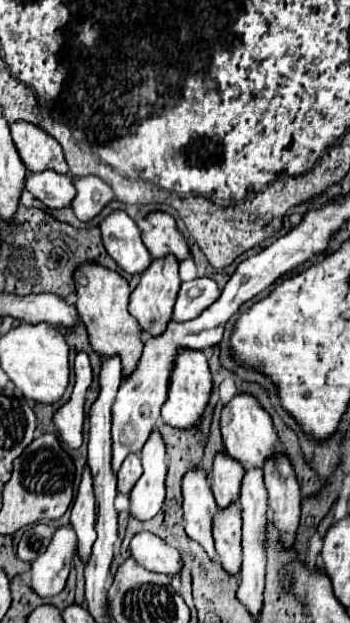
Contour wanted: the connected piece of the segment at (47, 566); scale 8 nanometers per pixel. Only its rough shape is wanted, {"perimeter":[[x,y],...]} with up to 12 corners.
{"perimeter":[[57,528],[31,564],[31,588],[59,594],[75,556],[75,530]]}

